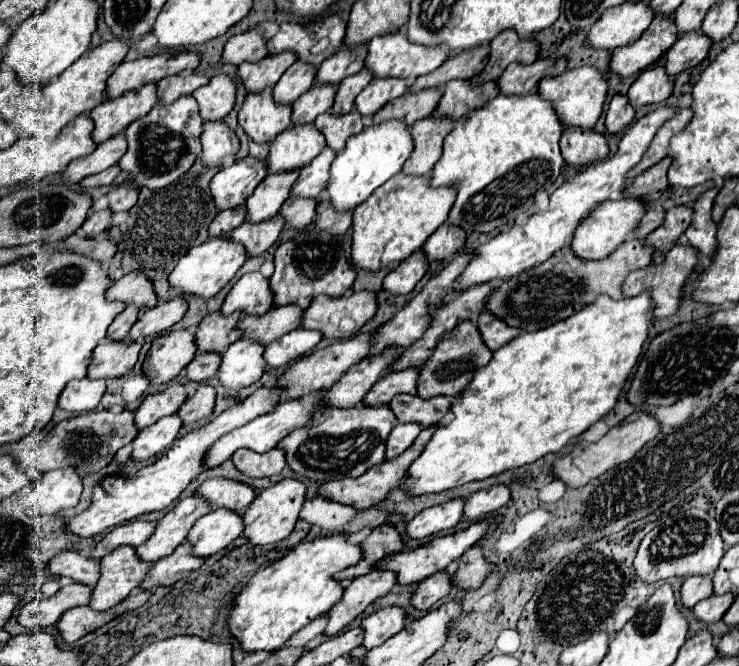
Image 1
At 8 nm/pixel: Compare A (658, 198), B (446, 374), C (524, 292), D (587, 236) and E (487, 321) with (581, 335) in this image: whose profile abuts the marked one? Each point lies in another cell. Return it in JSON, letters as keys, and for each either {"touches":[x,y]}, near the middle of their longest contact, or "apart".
{"A":"apart","B":{"touches":[474,372]},"C":{"touches":[574,313]},"D":"apart","E":{"touches":[507,343]}}

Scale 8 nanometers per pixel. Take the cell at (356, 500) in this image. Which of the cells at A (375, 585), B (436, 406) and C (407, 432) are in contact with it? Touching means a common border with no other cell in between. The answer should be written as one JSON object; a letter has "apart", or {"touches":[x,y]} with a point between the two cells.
{"A":"apart","B":{"touches":[431,425]},"C":{"touches":[407,447]}}

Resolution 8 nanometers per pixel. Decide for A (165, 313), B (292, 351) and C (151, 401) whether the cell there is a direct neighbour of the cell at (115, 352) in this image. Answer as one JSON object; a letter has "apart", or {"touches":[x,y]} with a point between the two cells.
{"A":{"touches":[132,342]},"B":"apart","C":"apart"}

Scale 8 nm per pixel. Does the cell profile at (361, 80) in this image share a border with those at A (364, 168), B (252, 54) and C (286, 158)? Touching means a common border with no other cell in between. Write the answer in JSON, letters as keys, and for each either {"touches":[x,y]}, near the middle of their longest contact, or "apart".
{"A":"apart","B":"apart","C":"apart"}

